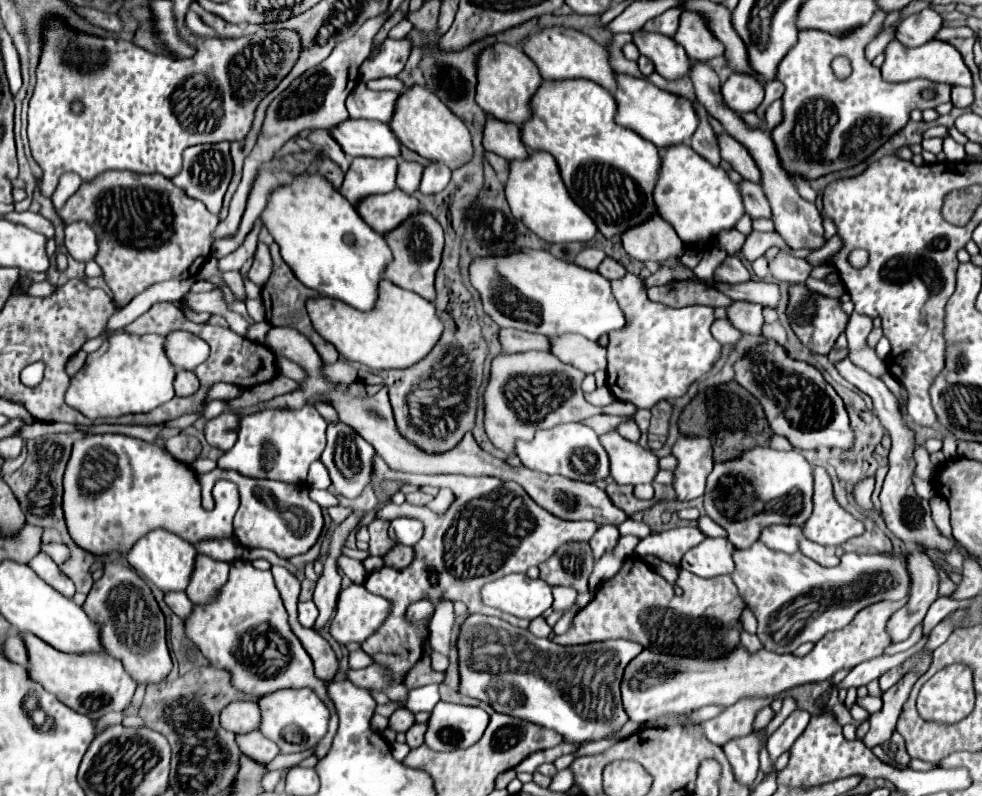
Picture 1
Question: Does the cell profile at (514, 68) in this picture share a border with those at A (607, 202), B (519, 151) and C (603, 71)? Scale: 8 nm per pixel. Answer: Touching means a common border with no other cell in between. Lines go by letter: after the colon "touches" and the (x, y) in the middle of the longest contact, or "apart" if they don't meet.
A: touches (531, 104)
B: touches (505, 121)
C: touches (533, 62)

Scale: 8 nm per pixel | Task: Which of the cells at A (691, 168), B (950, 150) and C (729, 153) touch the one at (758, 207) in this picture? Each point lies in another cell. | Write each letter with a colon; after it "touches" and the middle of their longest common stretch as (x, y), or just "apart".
A: touches (742, 197)
B: apart
C: touches (752, 181)

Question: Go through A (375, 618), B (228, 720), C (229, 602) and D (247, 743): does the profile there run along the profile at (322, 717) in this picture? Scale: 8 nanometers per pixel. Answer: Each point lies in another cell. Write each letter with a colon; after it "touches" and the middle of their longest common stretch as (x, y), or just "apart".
A: apart
B: touches (260, 714)
C: touches (317, 695)
D: touches (270, 739)

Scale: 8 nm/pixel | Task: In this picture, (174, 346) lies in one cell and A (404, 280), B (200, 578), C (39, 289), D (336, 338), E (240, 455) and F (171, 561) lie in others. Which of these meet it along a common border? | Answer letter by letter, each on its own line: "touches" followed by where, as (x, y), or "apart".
A: apart
B: apart
C: apart
D: apart
E: apart
F: apart

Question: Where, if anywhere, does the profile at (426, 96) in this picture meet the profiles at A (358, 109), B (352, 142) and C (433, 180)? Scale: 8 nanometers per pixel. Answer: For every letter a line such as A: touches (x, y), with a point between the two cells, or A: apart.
A: touches (395, 107)
B: touches (394, 133)
C: touches (443, 163)

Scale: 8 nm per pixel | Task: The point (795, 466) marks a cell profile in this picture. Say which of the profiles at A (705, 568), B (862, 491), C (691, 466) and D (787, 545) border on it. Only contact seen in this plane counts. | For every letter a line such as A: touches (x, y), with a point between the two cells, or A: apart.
A: touches (730, 542)
B: apart
C: touches (707, 478)
D: touches (778, 524)

